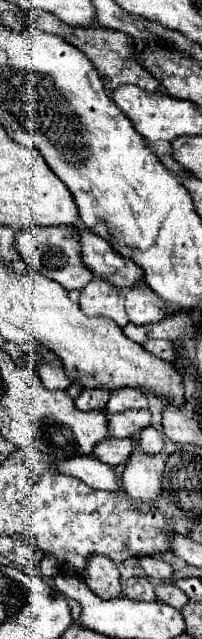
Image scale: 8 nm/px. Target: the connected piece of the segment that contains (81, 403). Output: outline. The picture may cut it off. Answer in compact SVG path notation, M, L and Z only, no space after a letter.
M83 391L77 399L75 399L75 407L81 409L81 411L91 411L91 409L97 409L93 405L93 393L91 391Z

